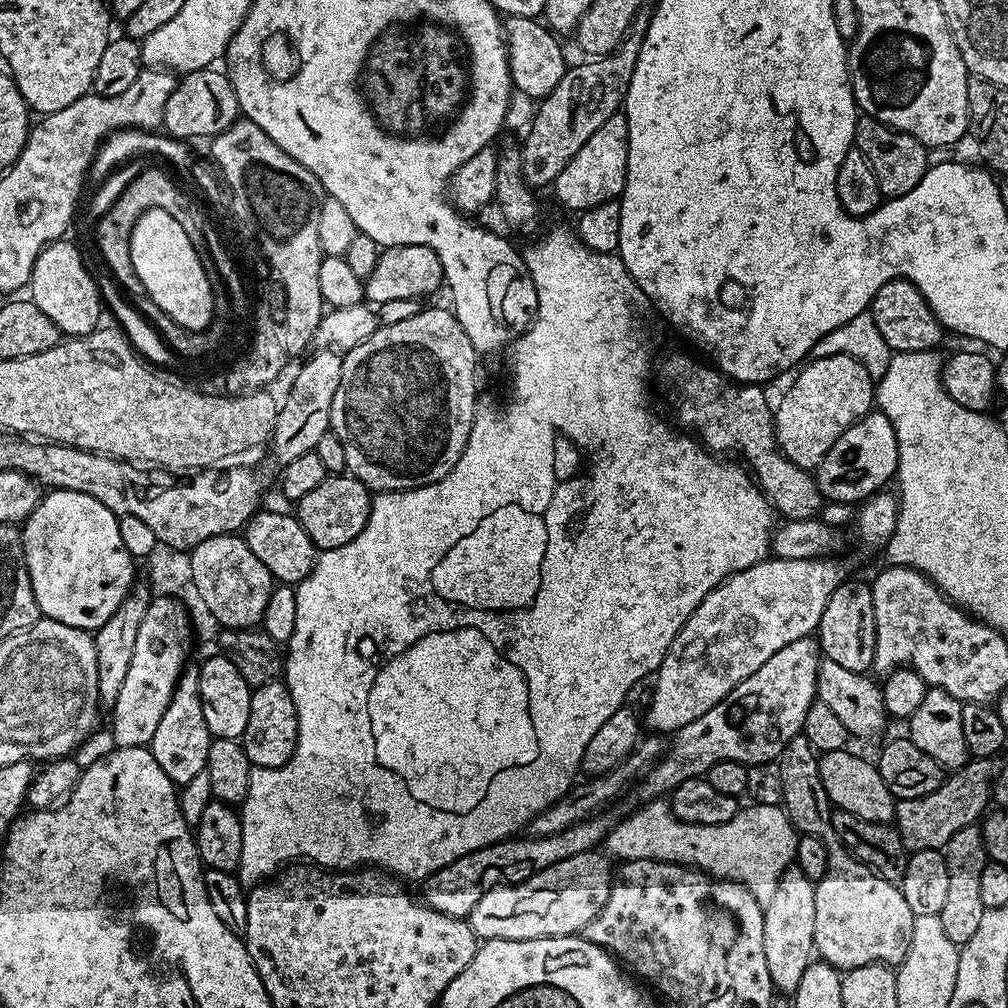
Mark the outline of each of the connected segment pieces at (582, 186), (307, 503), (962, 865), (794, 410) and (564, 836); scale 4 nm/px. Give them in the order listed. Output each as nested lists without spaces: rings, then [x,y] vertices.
[[[623,111],[616,112],[594,134],[590,142],[570,158],[566,170],[558,174],[554,185],[556,200],[564,208],[573,208],[576,214],[598,207],[600,203],[616,200],[624,194],[624,183],[628,177],[628,120]]]
[[[329,474],[310,494],[306,494],[295,505],[294,515],[300,521],[302,530],[310,534],[317,549],[327,550],[346,546],[362,531],[372,509],[370,489],[351,474]]]
[[[969,826],[958,830],[950,842],[946,842],[943,848],[946,858],[946,871],[950,874],[950,883],[946,894],[946,902],[942,905],[940,917],[942,926],[946,929],[946,938],[958,946],[970,942],[970,937],[978,930],[982,922],[984,907],[982,906],[980,878],[982,878],[982,866],[989,862],[988,852],[984,849],[984,839],[979,827]]]
[[[846,354],[809,359],[795,376],[796,381],[785,390],[780,405],[777,403],[774,408],[776,444],[790,462],[815,470],[840,435],[873,411],[874,382],[866,366]]]
[[[593,814],[588,819],[580,820],[572,828],[549,836],[532,836],[528,840],[509,838],[496,844],[488,844],[484,848],[474,850],[470,854],[462,854],[462,858],[450,860],[446,866],[433,868],[430,875],[423,877],[423,903],[429,904],[447,916],[466,918],[478,904],[484,892],[494,890],[503,884],[521,884],[534,874],[554,866],[554,862],[562,862],[566,858],[574,858],[574,854],[593,851],[604,835],[609,835],[610,824],[603,814]]]

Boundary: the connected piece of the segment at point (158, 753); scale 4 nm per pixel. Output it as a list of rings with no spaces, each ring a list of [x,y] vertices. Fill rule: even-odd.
[[[185,671],[176,683],[174,694],[166,706],[166,714],[162,714],[162,722],[158,722],[158,730],[154,730],[150,745],[154,762],[162,766],[162,774],[166,774],[173,784],[183,786],[190,782],[190,778],[194,778],[194,774],[206,771],[213,739],[212,731],[206,726],[206,718],[202,714],[200,677],[195,671]]]

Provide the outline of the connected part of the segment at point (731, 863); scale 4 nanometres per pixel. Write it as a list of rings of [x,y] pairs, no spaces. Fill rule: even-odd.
[[[660,798],[653,799],[640,807],[644,808],[638,809],[629,820],[622,821],[617,828],[616,825],[614,828],[614,836],[616,832],[617,838],[620,839],[616,848],[621,852],[624,860],[665,860],[671,864],[686,864],[699,868],[710,876],[722,880],[734,880],[737,884],[746,885],[750,894],[761,902],[773,897],[780,877],[793,863],[798,836],[783,807],[753,803],[750,808],[741,807],[740,811],[734,814],[734,818],[730,818],[730,822],[718,826],[682,822],[672,813],[671,803]]]

